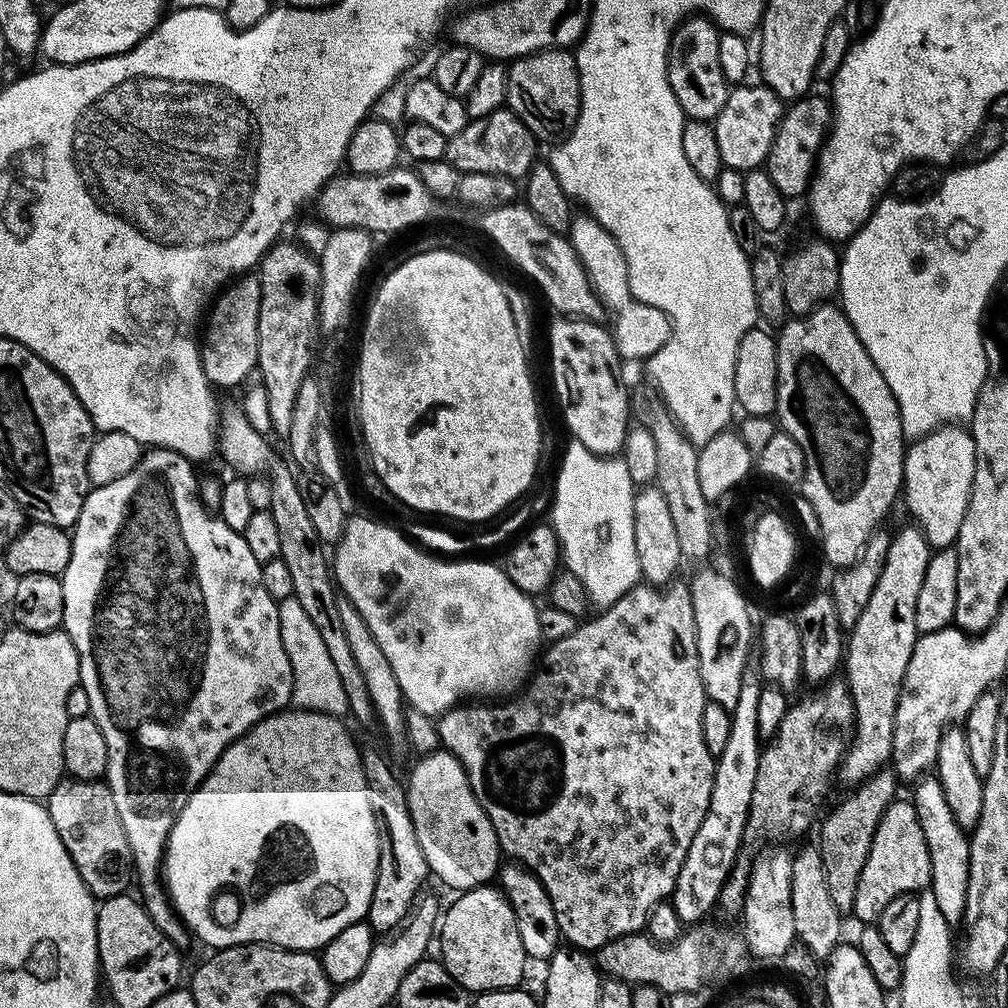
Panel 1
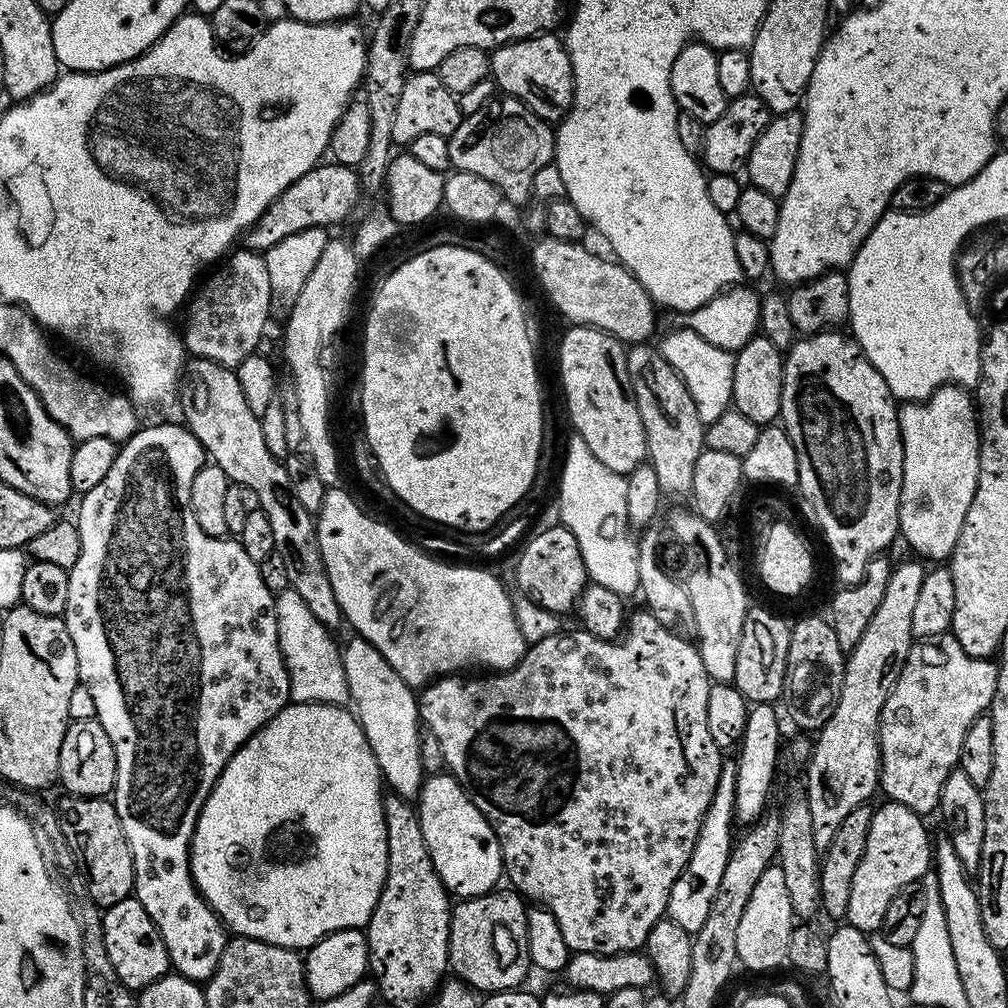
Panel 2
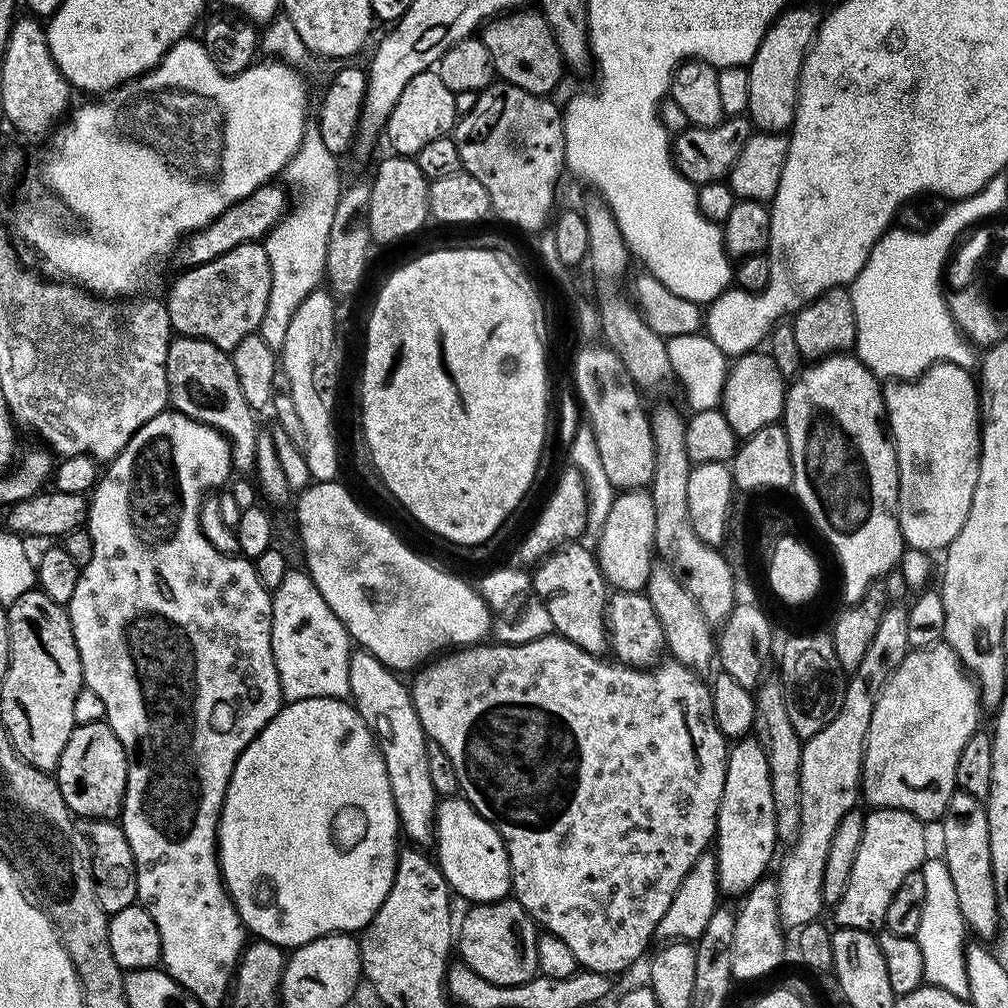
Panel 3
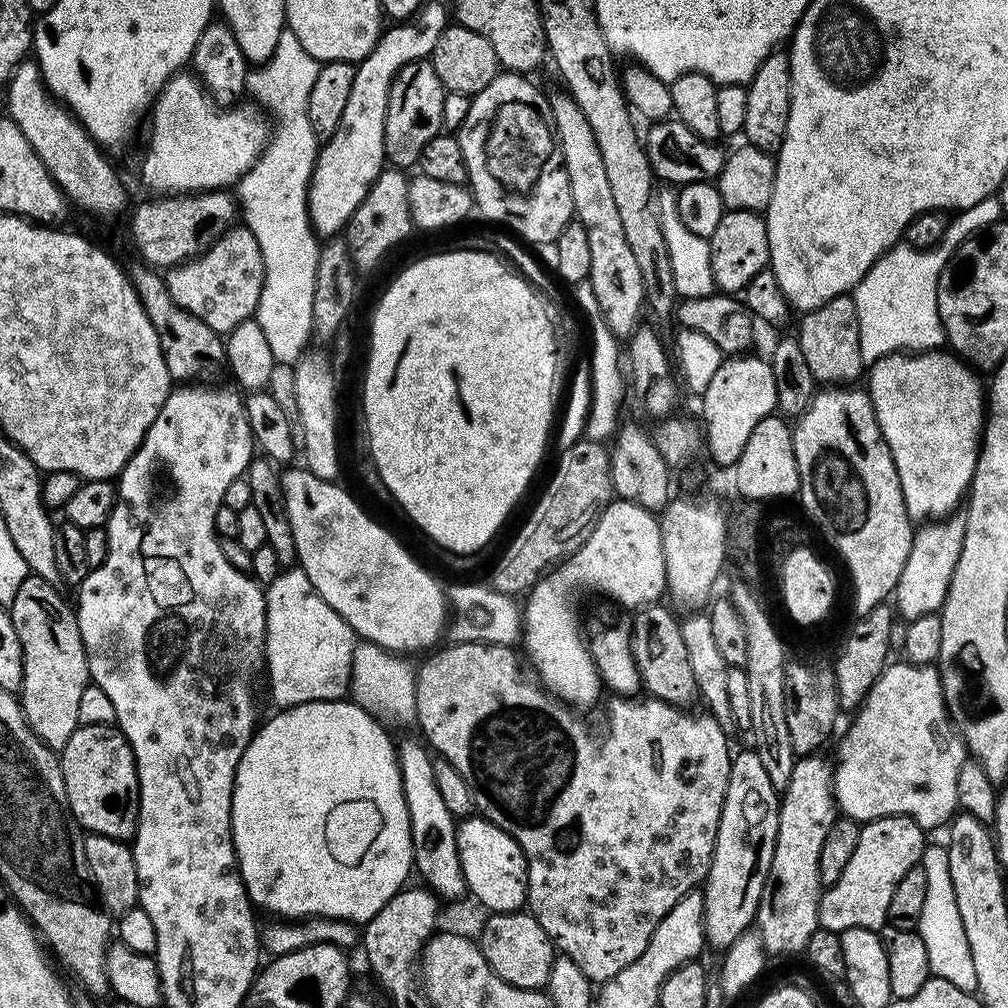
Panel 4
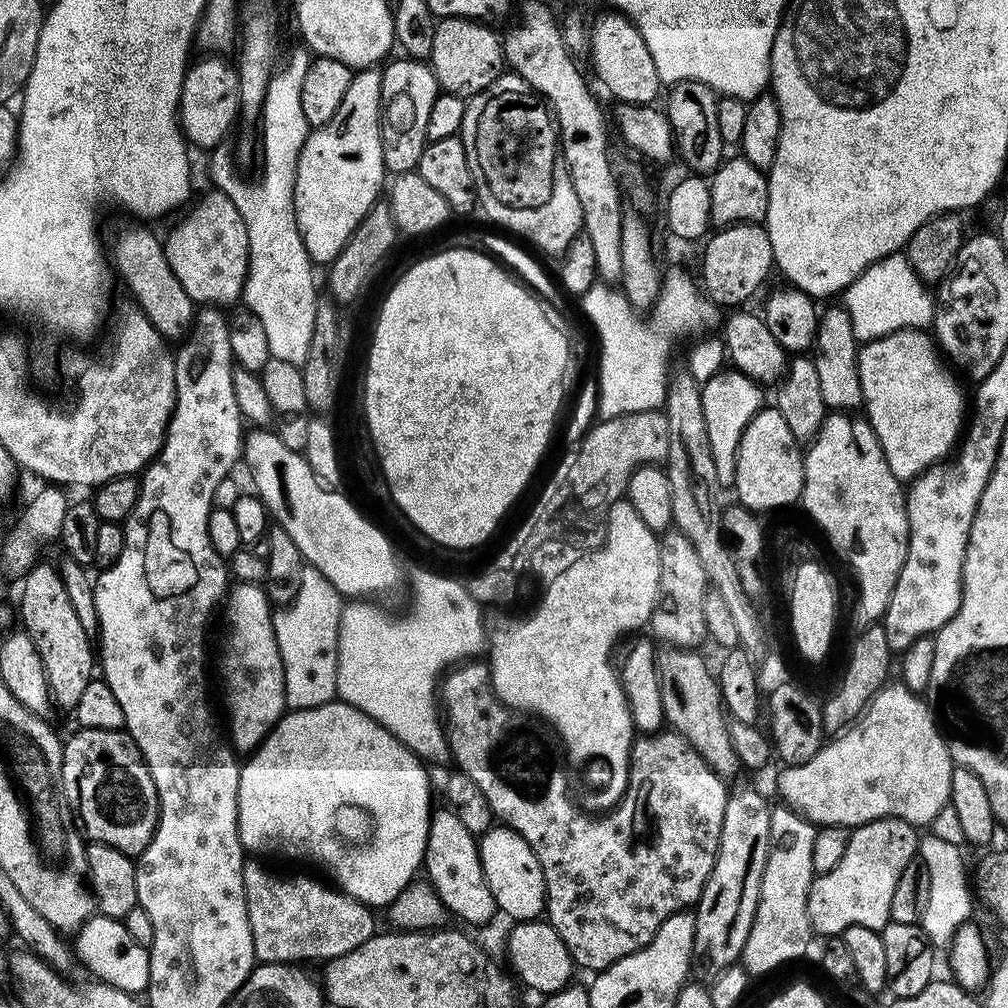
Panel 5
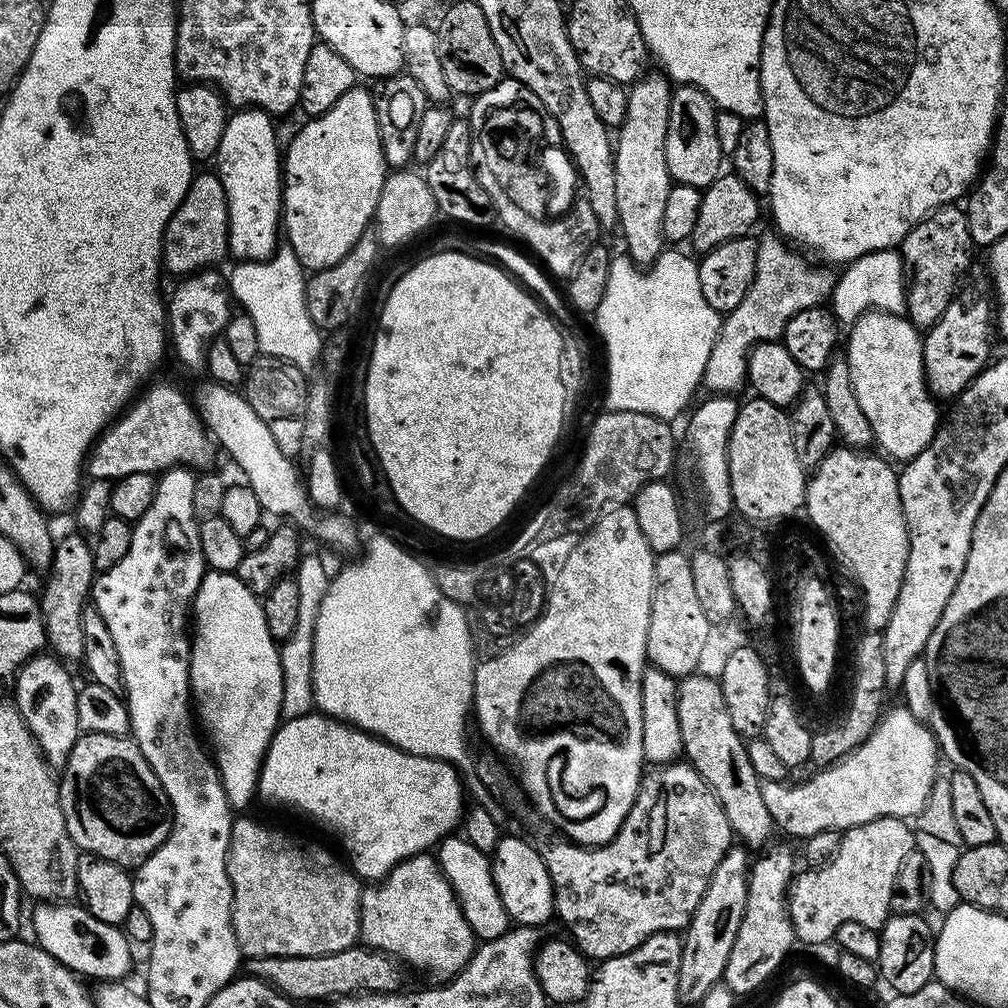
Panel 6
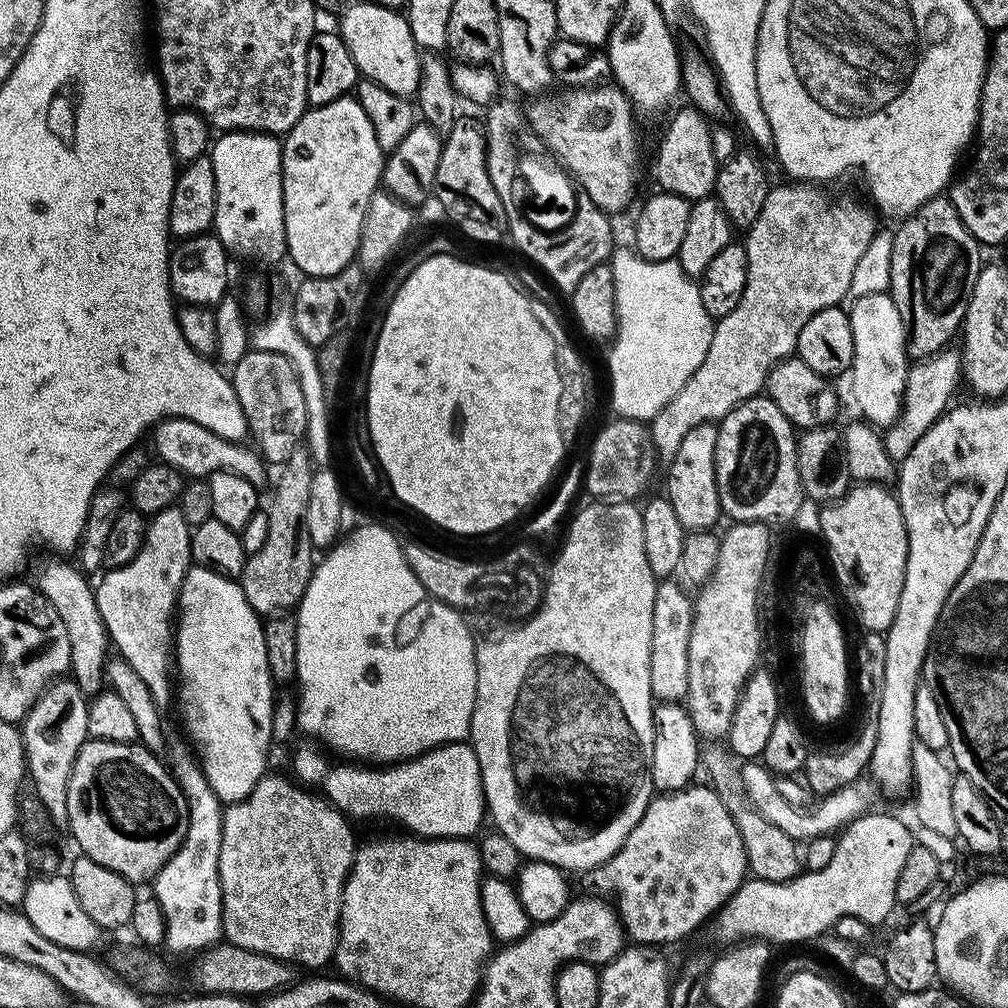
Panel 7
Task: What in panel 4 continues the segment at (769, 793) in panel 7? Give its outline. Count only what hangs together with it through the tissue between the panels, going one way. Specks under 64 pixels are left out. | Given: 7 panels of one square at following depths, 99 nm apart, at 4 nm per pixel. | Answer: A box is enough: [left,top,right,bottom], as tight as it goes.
[833,663,968,832]

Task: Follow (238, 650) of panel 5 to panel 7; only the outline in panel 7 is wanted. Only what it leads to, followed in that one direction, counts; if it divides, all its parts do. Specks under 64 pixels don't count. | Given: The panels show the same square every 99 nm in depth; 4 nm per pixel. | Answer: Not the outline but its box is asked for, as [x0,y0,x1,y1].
[174,567,274,806]

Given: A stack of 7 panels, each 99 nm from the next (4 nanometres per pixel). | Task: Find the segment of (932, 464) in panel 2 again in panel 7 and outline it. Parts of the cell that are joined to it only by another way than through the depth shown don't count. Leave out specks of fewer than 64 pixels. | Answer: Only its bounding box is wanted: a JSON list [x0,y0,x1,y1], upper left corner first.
[847,292,910,430]

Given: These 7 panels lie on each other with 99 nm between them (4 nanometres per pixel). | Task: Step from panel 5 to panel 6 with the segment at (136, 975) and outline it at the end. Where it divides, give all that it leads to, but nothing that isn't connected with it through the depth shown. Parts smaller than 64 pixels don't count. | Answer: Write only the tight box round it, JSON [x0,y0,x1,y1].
[32,902,133,982]

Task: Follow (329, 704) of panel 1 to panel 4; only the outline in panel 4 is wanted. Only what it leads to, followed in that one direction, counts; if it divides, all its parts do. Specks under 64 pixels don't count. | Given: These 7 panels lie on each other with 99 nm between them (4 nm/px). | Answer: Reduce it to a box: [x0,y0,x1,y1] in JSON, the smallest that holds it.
[264,566,358,709]

